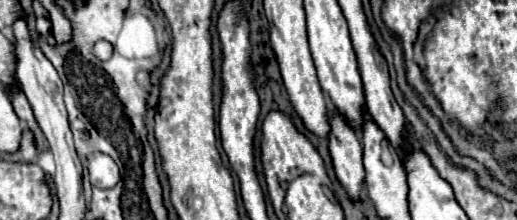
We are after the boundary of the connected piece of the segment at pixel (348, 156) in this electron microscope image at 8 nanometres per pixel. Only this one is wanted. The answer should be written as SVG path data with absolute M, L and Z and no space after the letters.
M332 111L330 117L330 155L334 161L336 177L346 189L350 201L362 201L362 189L366 187L366 171L362 163L362 143L354 129Z

